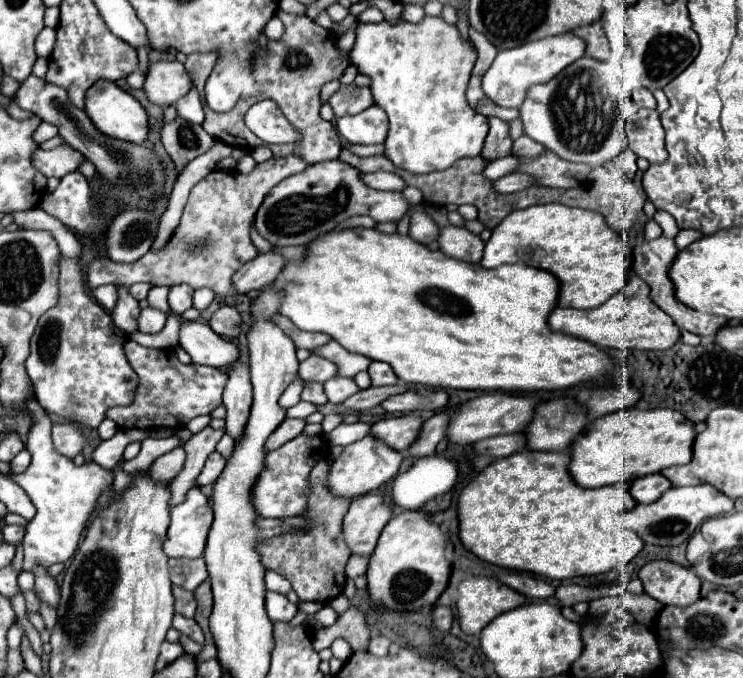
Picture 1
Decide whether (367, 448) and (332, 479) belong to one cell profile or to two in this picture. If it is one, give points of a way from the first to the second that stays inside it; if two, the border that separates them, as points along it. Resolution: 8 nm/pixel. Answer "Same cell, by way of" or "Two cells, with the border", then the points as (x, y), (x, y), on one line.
Same cell, by way of (340, 479)

